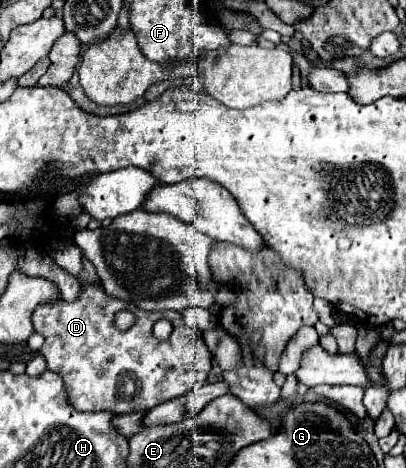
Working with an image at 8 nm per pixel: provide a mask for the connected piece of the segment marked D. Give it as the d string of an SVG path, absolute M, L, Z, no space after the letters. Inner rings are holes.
M83 285L75 301L65 301L59 297L59 301L39 305L33 311L31 321L33 321L35 333L45 337L45 343L41 345L39 353L45 357L47 369L57 373L63 379L67 397L77 411L111 411L113 415L149 411L159 403L165 403L173 397L181 397L191 389L201 387L207 379L207 373L211 371L211 353L203 341L201 331L187 327L183 323L181 313L143 311L131 303L125 303L107 295L101 285ZM123 309L135 315L135 323L127 331L119 331L115 327L115 315ZM161 317L173 323L173 333L165 341L159 341L153 335L153 323Z

